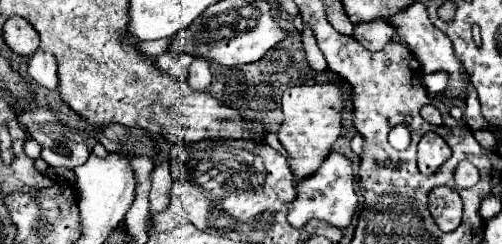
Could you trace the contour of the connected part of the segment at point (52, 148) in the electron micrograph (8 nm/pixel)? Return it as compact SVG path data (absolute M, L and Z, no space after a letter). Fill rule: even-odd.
M28 108L18 116L18 120L42 146L42 160L46 160L50 166L76 168L88 160L88 146L84 142L76 142L72 138L72 132L66 126L62 126L60 118L48 108Z

